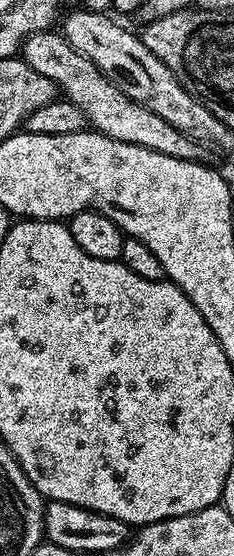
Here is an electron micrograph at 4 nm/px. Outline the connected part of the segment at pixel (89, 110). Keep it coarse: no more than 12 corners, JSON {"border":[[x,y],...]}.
{"border":[[62,31],[23,41],[21,58],[81,106],[94,131],[204,159],[204,145],[133,102]]}

